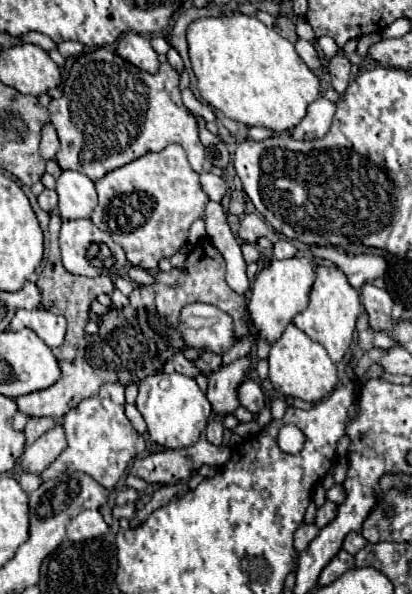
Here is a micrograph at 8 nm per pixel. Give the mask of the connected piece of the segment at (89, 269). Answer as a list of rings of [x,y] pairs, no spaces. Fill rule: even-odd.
[[[73,219],[73,221],[63,221],[61,233],[59,233],[59,247],[61,247],[61,261],[63,267],[71,275],[85,275],[85,277],[97,277],[101,273],[111,273],[123,267],[125,257],[117,249],[117,245],[111,241],[111,235],[101,231],[99,227],[93,225],[91,219]],[[91,243],[105,243],[111,249],[113,255],[113,267],[109,271],[93,267],[87,261],[87,247]]]

